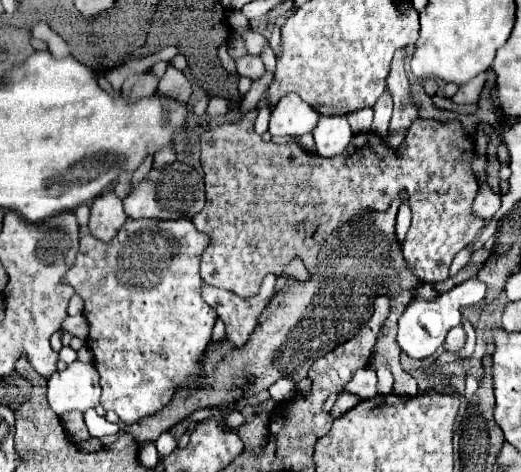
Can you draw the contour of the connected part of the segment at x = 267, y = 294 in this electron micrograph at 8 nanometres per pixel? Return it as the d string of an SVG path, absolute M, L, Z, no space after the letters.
M274 274L266 276L260 294L250 300L244 300L232 292L208 284L202 286L204 302L208 302L216 310L218 318L226 324L226 338L234 346L242 346L248 340L250 332L256 328L258 316L274 296L274 284L276 284L276 276Z

